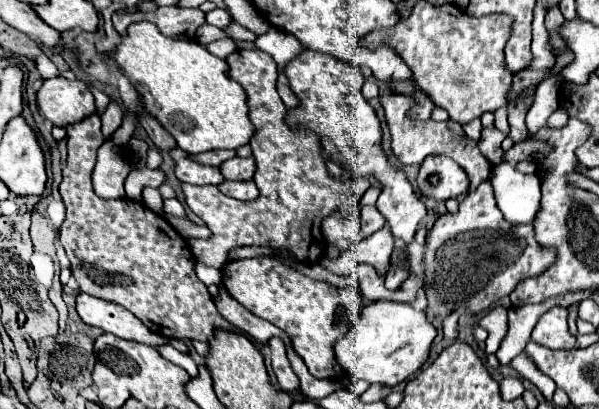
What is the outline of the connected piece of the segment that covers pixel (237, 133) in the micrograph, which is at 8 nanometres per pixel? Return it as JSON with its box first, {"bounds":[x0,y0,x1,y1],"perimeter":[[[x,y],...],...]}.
{"bounds":[113,22,255,154],"perimeter":[[[137,22],[129,26],[129,34],[123,36],[123,42],[113,56],[119,62],[121,70],[135,84],[139,94],[139,108],[145,106],[149,114],[159,118],[161,124],[173,134],[177,146],[183,148],[185,152],[197,154],[197,152],[219,150],[219,148],[237,150],[239,146],[249,144],[249,140],[253,138],[255,126],[249,118],[247,94],[243,94],[243,88],[227,74],[229,72],[227,62],[209,54],[199,42],[171,40],[163,36],[155,24]]]}

